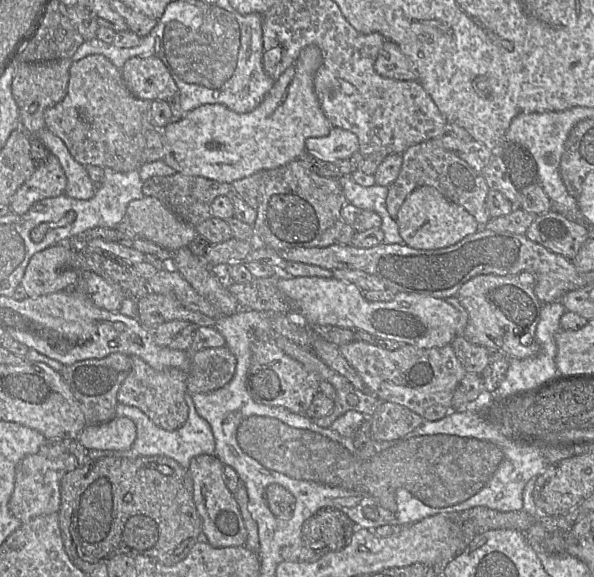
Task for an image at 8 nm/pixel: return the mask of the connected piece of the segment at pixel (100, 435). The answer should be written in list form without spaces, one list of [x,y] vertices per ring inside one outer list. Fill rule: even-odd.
[[[114,417],[98,425],[87,425],[78,441],[86,449],[127,450],[136,439],[136,426],[128,417]]]

